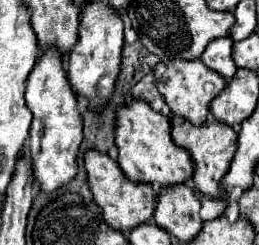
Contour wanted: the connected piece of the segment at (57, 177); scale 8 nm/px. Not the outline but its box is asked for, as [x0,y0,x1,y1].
[25,48,83,192]

